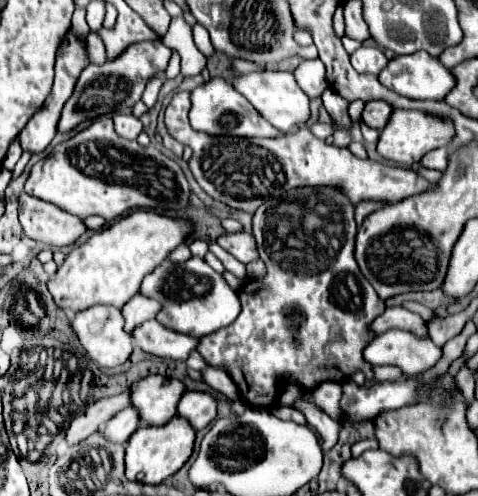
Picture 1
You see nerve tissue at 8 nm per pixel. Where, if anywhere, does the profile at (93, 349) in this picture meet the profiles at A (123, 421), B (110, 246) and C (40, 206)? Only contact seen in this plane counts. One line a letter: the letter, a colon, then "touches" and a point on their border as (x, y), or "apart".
A: apart
B: touches (98, 304)
C: apart

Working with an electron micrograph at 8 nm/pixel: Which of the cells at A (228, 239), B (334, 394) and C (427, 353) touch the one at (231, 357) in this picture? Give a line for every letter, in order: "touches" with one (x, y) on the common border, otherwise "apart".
A: touches (255, 244)
B: touches (319, 405)
C: touches (365, 349)

